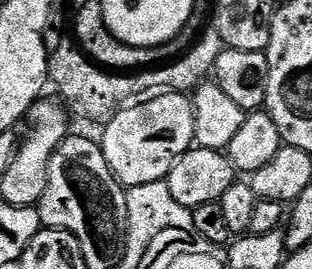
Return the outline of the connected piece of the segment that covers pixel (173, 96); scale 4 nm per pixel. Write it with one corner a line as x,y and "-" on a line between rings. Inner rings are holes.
169,89
144,101
126,105
104,124
105,132
99,135
99,142
111,173
122,187
128,189
162,182
171,173
171,165
175,165
175,161
179,161
179,157
183,157
183,153
194,146
195,113
192,98
173,90
177,89

